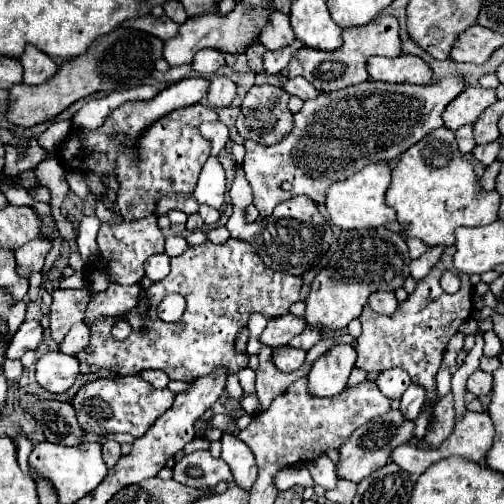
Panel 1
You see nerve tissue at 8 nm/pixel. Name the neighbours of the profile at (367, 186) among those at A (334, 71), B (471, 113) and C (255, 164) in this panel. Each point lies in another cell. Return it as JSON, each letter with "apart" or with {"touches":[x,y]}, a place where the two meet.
{"A":"apart","B":"apart","C":{"touches":[350,176]}}

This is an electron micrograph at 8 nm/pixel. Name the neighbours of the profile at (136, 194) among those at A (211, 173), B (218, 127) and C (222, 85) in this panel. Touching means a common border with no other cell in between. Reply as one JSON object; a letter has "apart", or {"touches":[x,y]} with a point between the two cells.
{"A":{"touches":[199,174]},"B":{"touches":[204,136]},"C":{"touches":[209,105]}}

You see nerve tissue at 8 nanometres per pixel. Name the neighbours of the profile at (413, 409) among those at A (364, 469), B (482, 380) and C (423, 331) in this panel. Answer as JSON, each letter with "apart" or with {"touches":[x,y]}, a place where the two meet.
{"A":{"touches":[403,417]},"B":"apart","C":{"touches":[423,390]}}

